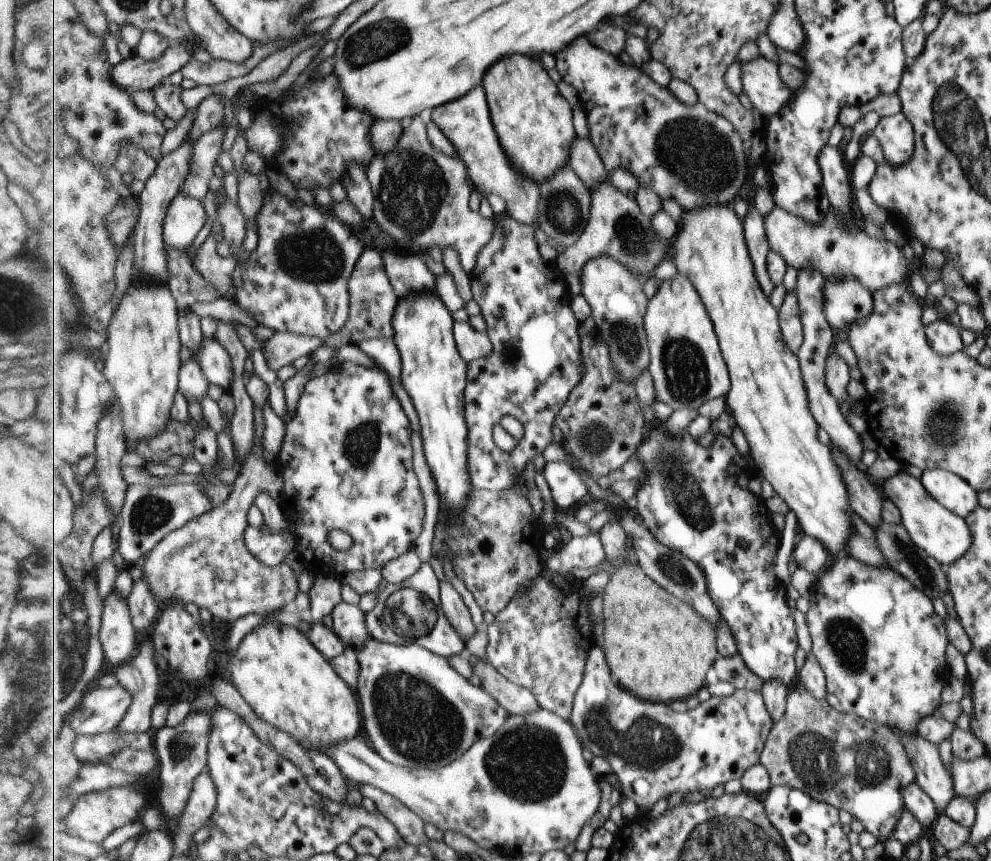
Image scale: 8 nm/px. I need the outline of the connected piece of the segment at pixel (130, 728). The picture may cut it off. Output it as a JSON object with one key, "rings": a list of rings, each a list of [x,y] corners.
{"rings":[[[147,642],[139,645],[139,655],[135,656],[133,660],[118,667],[114,676],[117,678],[119,685],[125,688],[128,692],[131,692],[134,702],[127,712],[127,715],[122,718],[122,722],[115,728],[117,735],[127,734],[140,734],[152,732],[150,714],[155,708],[155,704],[158,704],[161,700],[162,693],[162,674],[159,673],[158,665],[155,664],[154,646],[149,646]]]}

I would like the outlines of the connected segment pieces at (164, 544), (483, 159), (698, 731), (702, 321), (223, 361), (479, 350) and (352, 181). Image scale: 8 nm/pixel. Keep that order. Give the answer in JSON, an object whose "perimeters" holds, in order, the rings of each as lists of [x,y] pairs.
{"perimeters":[[[[256,438],[250,457],[242,462],[242,470],[239,470],[234,477],[234,492],[228,502],[206,512],[200,518],[191,520],[182,528],[169,534],[145,558],[143,574],[146,576],[152,594],[162,607],[167,606],[170,601],[194,603],[200,608],[217,614],[221,621],[231,624],[247,614],[273,613],[292,608],[295,598],[300,594],[293,568],[283,563],[274,568],[264,566],[245,546],[245,530],[250,528],[247,524],[249,508],[256,505],[257,498],[261,494],[276,494],[280,486],[280,477],[269,466],[270,457],[268,455],[264,451],[262,442]]],[[[483,85],[470,94],[432,110],[433,121],[455,146],[456,153],[470,170],[471,183],[483,194],[494,193],[506,201],[508,214],[517,222],[528,226],[540,226],[540,186],[526,175],[519,173],[507,159],[498,140],[491,119],[490,104]]],[[[603,644],[595,646],[586,661],[584,680],[575,696],[575,715],[570,721],[577,728],[582,744],[594,757],[605,758],[611,764],[613,780],[624,796],[644,809],[653,808],[674,792],[685,796],[692,792],[709,792],[731,780],[741,782],[747,770],[760,763],[775,724],[761,691],[742,689],[729,697],[711,696],[695,709],[684,713],[675,712],[667,704],[639,700],[613,680]]],[[[677,272],[669,280],[661,282],[660,290],[651,300],[646,313],[646,332],[651,356],[648,372],[653,378],[656,398],[660,402],[668,405],[674,412],[685,408],[699,411],[707,402],[720,397],[726,398],[730,394],[730,370],[727,370],[714,322],[694,282],[687,275]]],[[[205,338],[204,348],[198,360],[209,383],[231,393],[234,378],[233,360],[217,338]]],[[[467,321],[454,322],[454,338],[459,353],[468,364],[488,356],[493,351],[488,334],[475,330]]],[[[357,164],[350,165],[348,172],[344,175],[342,180],[347,198],[355,206],[355,209],[365,219],[375,220],[376,205],[372,185],[366,174],[366,170]]]]}

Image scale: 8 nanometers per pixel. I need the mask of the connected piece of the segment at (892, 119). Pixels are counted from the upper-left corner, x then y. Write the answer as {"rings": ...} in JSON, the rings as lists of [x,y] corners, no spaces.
{"rings":[[[900,112],[880,117],[879,123],[870,133],[870,138],[878,144],[888,166],[897,169],[905,165],[914,150],[914,133],[911,124]]]}

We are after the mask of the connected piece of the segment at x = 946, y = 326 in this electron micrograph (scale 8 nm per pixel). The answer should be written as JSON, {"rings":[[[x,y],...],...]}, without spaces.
{"rings":[[[942,315],[932,324],[924,326],[924,338],[936,354],[951,355],[964,348],[960,331],[959,327],[952,326],[947,318]]]}

